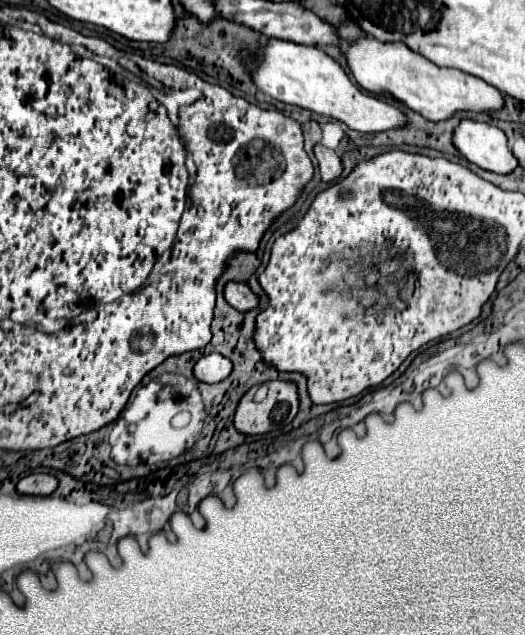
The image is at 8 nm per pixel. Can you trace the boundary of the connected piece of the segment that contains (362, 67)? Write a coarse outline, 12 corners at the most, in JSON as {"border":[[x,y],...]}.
{"border":[[404,43],[348,45],[362,89],[430,121],[494,113],[504,95]]}

